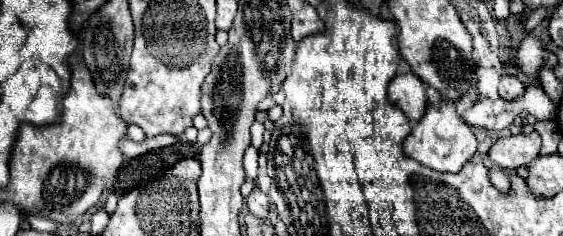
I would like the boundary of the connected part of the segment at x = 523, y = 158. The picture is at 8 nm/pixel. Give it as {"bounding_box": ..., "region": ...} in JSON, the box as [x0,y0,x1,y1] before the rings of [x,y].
{"bounding_box":[488,131,540,169],"region":[[[532,131],[530,135],[510,135],[500,137],[488,151],[488,159],[502,169],[518,169],[530,165],[540,155],[540,135]]]}

